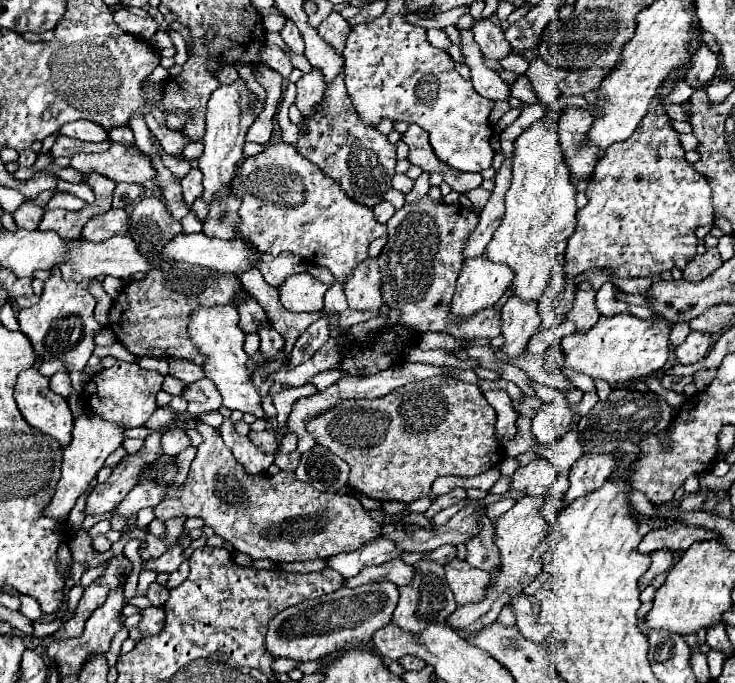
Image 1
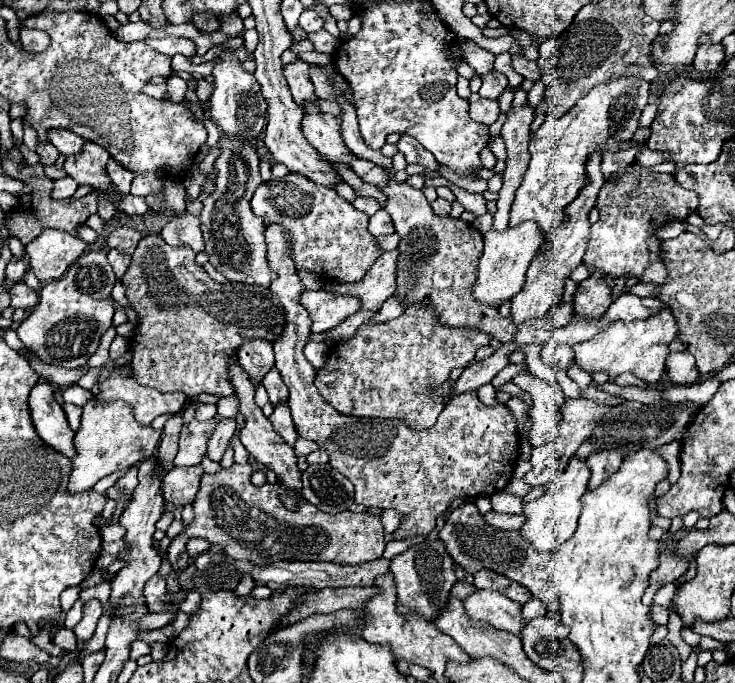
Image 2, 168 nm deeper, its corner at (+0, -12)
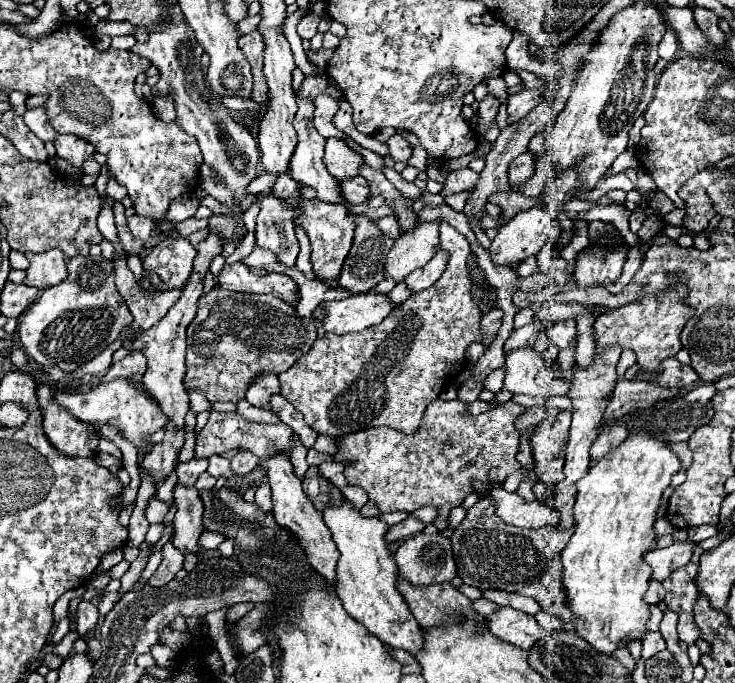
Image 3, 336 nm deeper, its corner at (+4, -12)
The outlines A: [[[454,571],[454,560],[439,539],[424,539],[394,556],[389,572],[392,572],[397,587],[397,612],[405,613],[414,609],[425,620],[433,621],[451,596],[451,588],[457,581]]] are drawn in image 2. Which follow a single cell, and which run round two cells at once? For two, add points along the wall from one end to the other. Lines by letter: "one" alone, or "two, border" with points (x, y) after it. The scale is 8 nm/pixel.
A: one

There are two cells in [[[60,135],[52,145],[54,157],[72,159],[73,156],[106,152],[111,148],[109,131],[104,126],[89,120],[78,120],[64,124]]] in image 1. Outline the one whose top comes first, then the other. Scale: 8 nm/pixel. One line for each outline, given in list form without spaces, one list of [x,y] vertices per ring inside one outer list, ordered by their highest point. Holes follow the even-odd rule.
[[[78,120],[64,124],[59,133],[88,143],[102,142],[108,139],[109,131],[104,126],[89,120]]]
[[[58,135],[58,139],[52,145],[52,154],[54,157],[61,156],[72,159],[73,156],[91,153],[106,152],[111,148],[111,141],[106,139],[102,142],[88,143],[77,138]]]

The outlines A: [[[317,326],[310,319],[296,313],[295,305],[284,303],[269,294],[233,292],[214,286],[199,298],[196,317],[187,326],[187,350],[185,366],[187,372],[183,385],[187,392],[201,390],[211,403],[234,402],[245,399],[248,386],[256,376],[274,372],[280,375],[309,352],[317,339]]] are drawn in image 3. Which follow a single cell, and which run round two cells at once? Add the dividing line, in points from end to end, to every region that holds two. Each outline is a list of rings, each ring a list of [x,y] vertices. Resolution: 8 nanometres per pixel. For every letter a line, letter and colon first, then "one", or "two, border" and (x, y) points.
A: one

